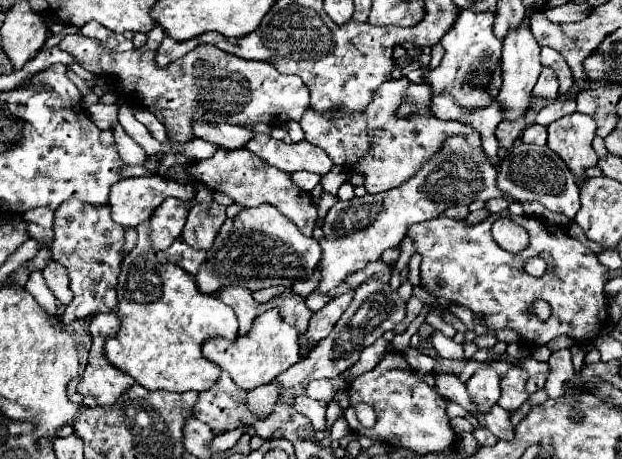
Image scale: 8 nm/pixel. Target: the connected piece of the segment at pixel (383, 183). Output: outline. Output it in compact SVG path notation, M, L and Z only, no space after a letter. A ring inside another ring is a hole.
M406 78L400 80L388 80L384 82L376 98L370 102L366 108L366 120L362 118L324 118L312 110L306 110L300 124L306 134L306 140L312 142L314 146L320 146L334 164L348 166L356 172L360 172L364 180L364 188L370 194L378 194L390 188L396 188L404 184L432 154L440 152L440 146L444 146L444 138L452 138L452 134L460 134L470 146L480 146L480 132L476 132L472 126L462 124L462 122L442 122L438 118L420 122L418 118L426 116L432 118L430 112L430 86L412 86ZM404 98L410 98L412 104L416 106L416 116L408 120L396 120L394 110Z

